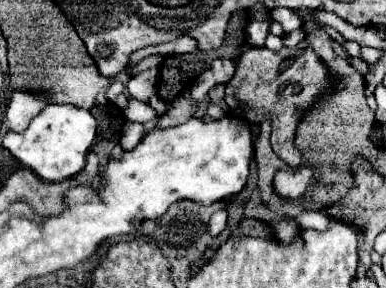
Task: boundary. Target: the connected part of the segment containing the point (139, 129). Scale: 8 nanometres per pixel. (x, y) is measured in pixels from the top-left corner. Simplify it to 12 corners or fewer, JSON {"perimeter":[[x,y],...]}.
{"perimeter":[[125,122],[121,146],[131,150],[143,138],[143,124]]}

